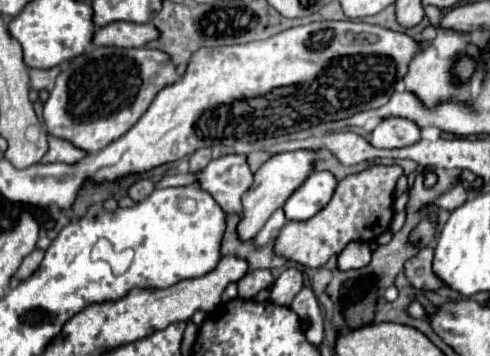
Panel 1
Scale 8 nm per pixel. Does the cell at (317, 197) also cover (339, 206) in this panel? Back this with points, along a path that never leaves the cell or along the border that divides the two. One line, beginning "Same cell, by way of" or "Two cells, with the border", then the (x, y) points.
Two cells, with the border (288, 221), (309, 220), (309, 218), (315, 216), (317, 212), (320, 212), (331, 201), (335, 188), (337, 187), (339, 178)

